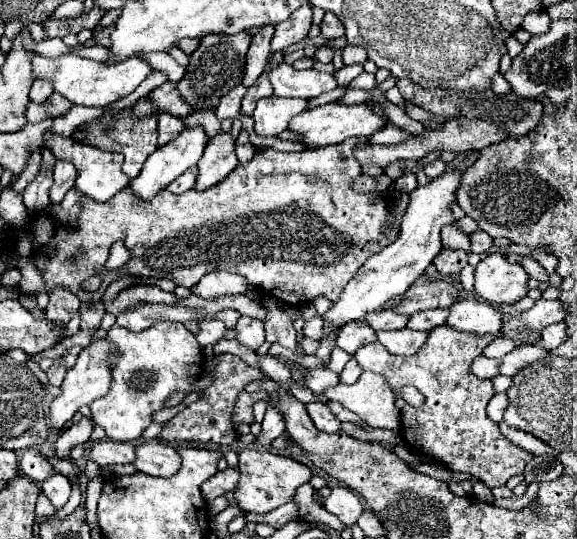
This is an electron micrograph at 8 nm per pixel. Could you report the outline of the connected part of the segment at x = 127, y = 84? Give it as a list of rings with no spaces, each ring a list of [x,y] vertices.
[[[69,53],[69,55],[57,57],[57,59],[35,57],[33,59],[33,73],[39,79],[43,79],[43,77],[51,79],[55,93],[67,97],[75,105],[105,107],[105,105],[119,101],[119,99],[127,97],[129,93],[133,93],[153,73],[153,67],[145,59],[139,59],[139,57],[133,57],[133,59],[127,59],[123,63],[109,67],[109,65],[91,61],[91,59],[83,59],[83,57]]]

